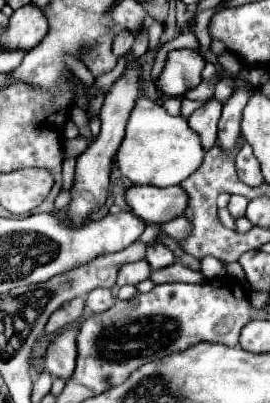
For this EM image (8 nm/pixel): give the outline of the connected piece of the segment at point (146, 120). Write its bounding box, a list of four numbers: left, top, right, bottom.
[115,97,205,187]

